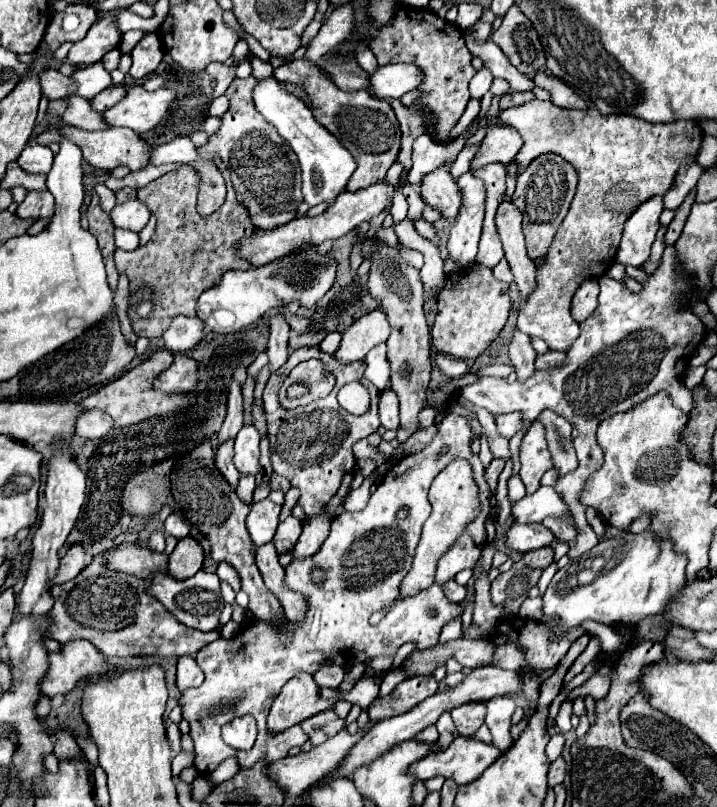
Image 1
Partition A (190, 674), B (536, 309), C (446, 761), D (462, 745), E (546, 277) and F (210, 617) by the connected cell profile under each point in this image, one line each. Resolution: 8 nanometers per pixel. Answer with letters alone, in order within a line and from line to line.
A
B E
C D
F

